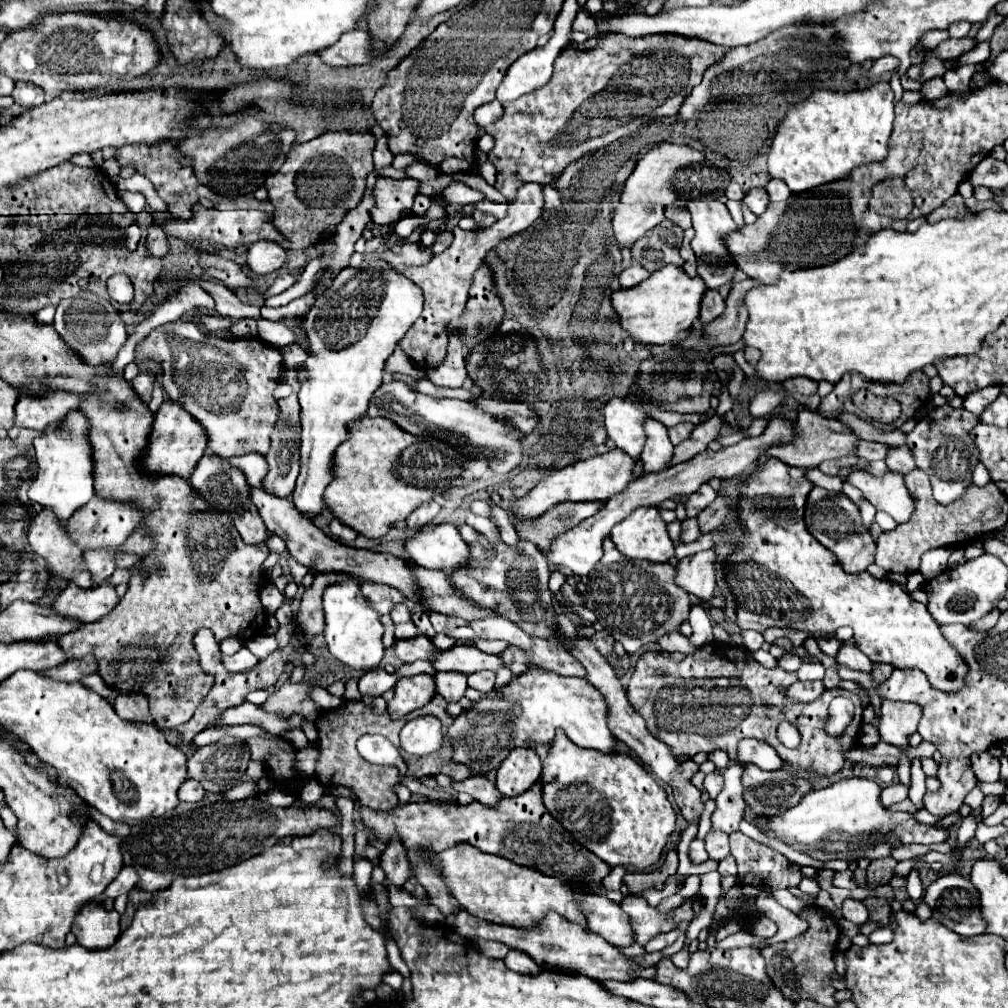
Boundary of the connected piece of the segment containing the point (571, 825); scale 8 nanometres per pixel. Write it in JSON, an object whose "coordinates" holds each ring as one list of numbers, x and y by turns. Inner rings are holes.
{"coordinates":[[559,731,551,743,549,755,543,763,543,801,549,813,591,853,611,867,631,865,637,869,647,869,655,865,661,851,675,829,675,811,667,799,667,793,657,781,625,753,601,753,595,749,583,749,573,745,571,739]]}

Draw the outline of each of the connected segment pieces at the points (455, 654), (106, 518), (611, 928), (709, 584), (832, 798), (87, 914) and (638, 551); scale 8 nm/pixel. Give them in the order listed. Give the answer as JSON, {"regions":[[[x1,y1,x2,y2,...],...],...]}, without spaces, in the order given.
{"regions":[[[455,645,439,655,435,655,435,659,431,661,435,671,461,671,461,673,475,673,481,669,491,669,495,671,497,667,503,665,503,661,497,655,489,655,479,651,477,647,469,647,469,645]],[[93,497,87,507,79,509,73,513,73,517,63,525,65,533,69,535,69,539,79,545,83,551,87,549,109,549,109,547,121,547,127,537,137,529,139,521,143,519,143,511,135,505,127,505,127,503,119,503,119,501,111,501,111,499,103,499,103,497]],[[573,891,573,897,579,903,579,911,587,919,587,927,593,933,599,933,615,947,633,943,631,921,615,901,607,899,605,895,579,893,579,891]],[[711,549,683,557,677,565,675,583,687,593,709,601,715,589,715,561,713,559,715,559,715,553]],[[851,777,841,779,825,789,807,793,795,807,785,813,765,817,757,815,757,829,769,837,777,839,797,851,807,853,819,861,847,859,859,861,861,857,887,857,899,843,943,843,949,831,939,831,931,825,917,823,911,813,889,813,879,801,881,785,873,779]],[[87,903,73,921,73,935,85,949,107,949,119,937,119,913]],[[639,507,611,529,611,541,629,559,663,563,673,557,673,541,657,507]]]}

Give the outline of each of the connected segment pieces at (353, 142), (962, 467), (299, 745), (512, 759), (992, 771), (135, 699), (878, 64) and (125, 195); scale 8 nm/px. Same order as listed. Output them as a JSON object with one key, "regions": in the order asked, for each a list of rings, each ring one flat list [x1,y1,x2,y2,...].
{"regions":[[[327,131,307,143,295,145,279,173,267,177,265,187,269,189,269,201,275,205,275,209,283,209,273,213,275,227,291,241,293,251,305,251,309,245,329,239,339,221,343,221,345,213,359,205,365,191,365,179,373,171,373,147,375,135,371,131]],[[943,405,921,419,907,435,907,447,915,457,915,465,929,475,933,497,943,505,959,499,971,485,971,473,979,463,979,451,975,449,969,431,977,423,977,417,967,409,953,409,951,405]],[[289,729,289,731,283,733,283,739,289,741,297,751,299,751,299,749,305,749,305,747,309,745,309,741,307,741,303,729]],[[513,749,497,771,497,789,505,797,525,793,541,775,541,761,533,749]],[[987,751,973,753,971,755,971,765,973,765,973,769,977,765,975,775,977,775,979,781,987,781,987,783,999,781,999,761,993,755,989,755]],[[137,693,119,695,113,701,113,707,121,719,131,719,137,723,153,723,153,717,149,717,147,699,143,695,137,695]],[[893,55,881,57,875,61,875,65,871,67,871,71,867,73,867,79,881,79,885,73,893,73,899,67,899,59]],[[119,191,120,199,123,199,123,203,129,207,129,211,133,213,139,213,145,209,147,201,145,201,145,195,143,193,133,193,133,191]]]}

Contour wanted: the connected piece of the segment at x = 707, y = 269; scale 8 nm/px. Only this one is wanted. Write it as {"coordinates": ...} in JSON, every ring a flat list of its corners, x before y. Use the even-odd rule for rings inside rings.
{"coordinates":[[701,197,691,199,687,203,687,211,693,217,693,227,695,227,695,239,691,243,695,255,697,255,697,273,701,275,701,279,705,281,705,285,709,289,717,289,721,285,725,285,727,281,733,281,733,275,737,271,735,263,731,261,731,255,727,253,725,245,723,245,723,237,731,231,737,229,735,221,731,219,725,203,717,198]]}

